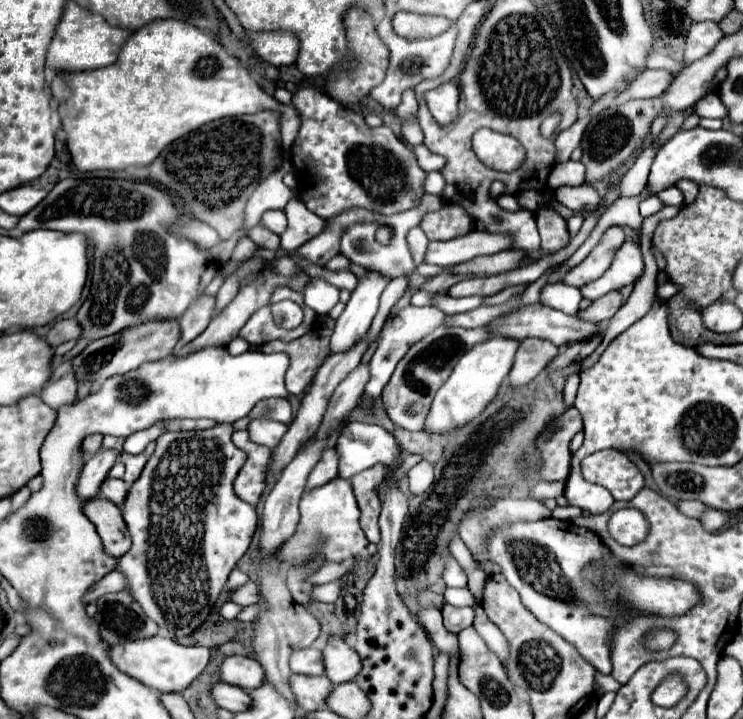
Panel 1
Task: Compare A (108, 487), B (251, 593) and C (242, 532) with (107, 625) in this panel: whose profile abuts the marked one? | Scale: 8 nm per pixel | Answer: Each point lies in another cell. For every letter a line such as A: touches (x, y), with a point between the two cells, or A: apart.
A: apart
B: apart
C: touches (143, 610)

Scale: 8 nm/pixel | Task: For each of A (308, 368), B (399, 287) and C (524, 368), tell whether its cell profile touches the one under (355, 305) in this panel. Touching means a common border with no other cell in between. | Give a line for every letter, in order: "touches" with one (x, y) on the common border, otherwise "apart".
A: touches (328, 343)
B: touches (378, 307)
C: apart

